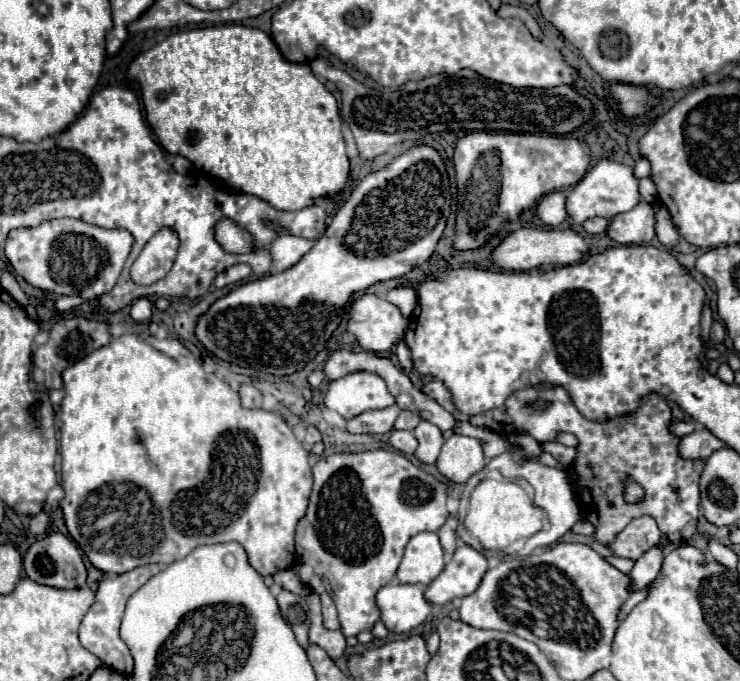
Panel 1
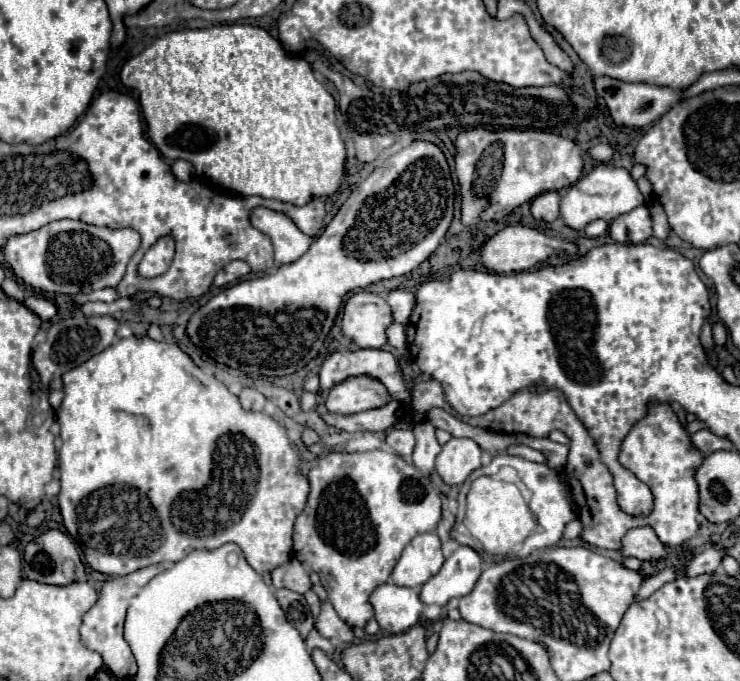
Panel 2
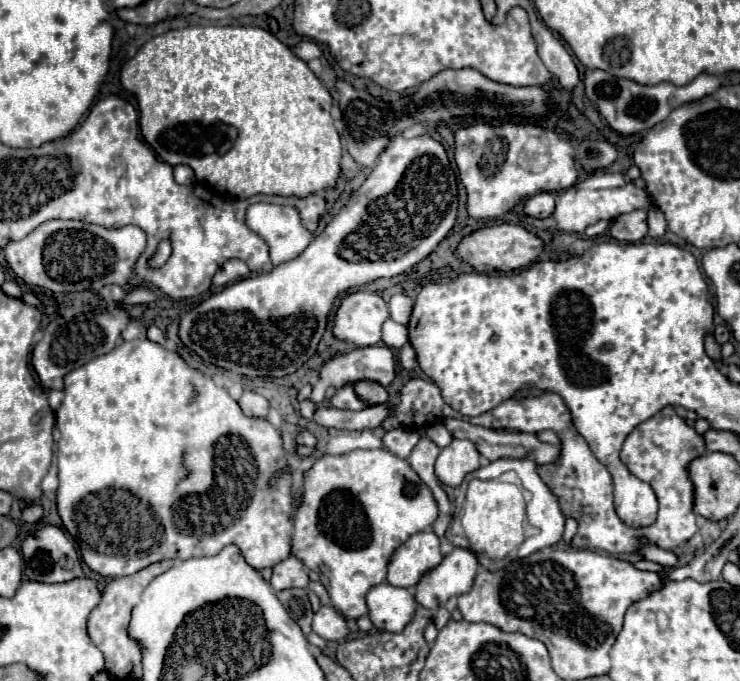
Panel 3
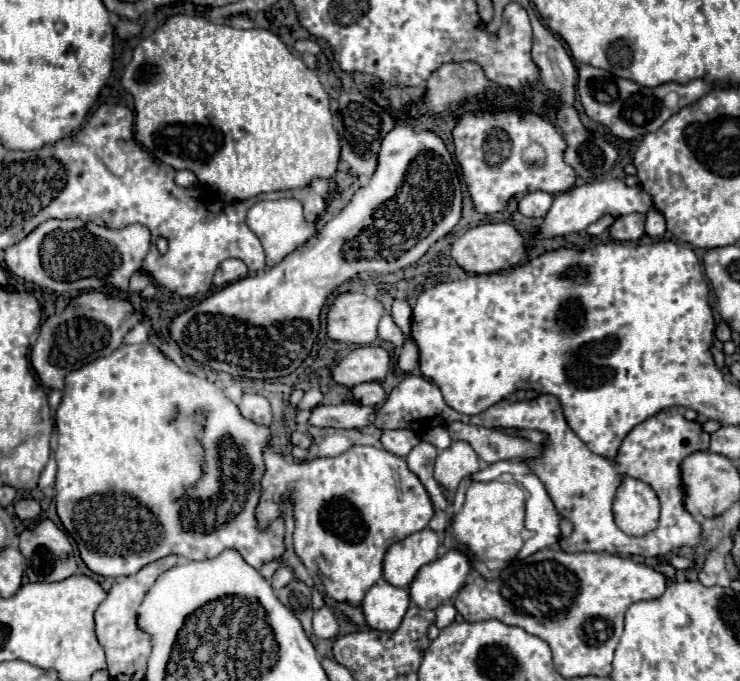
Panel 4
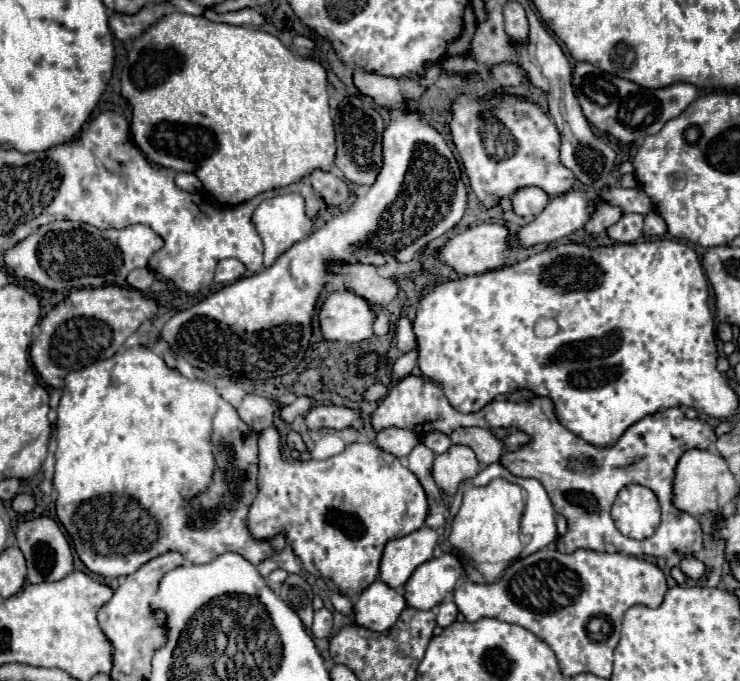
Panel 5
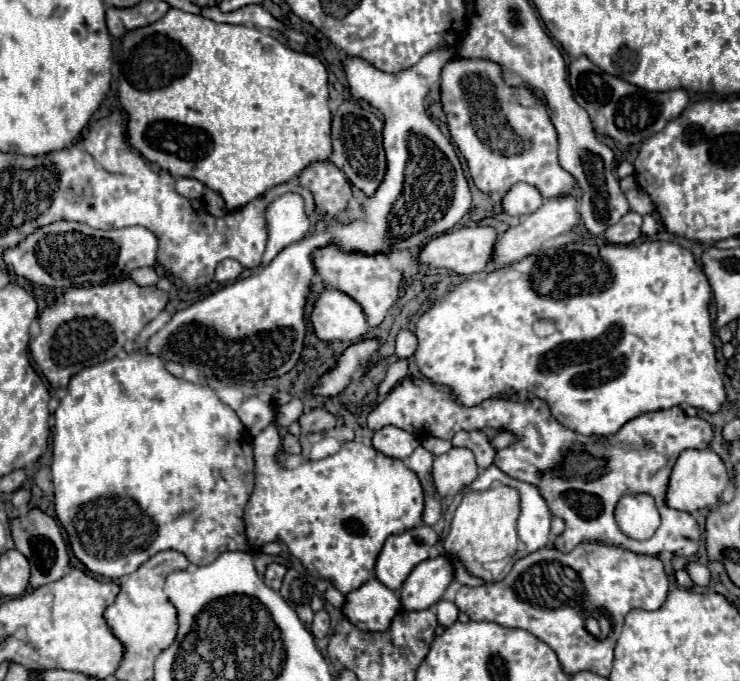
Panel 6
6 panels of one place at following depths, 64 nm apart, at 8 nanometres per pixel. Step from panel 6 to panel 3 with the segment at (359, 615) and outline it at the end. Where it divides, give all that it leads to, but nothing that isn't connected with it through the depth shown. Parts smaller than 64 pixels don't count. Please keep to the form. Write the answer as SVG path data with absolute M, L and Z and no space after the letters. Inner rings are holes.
M388 582L374 586L368 592L366 602L374 628L386 632L402 632L418 608L414 592L408 588L392 586Z

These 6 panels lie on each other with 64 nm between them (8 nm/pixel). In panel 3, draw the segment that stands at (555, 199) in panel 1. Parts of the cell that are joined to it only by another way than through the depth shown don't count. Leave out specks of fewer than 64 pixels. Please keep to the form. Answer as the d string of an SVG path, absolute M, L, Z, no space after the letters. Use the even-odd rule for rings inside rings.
M540 192L526 200L524 212L532 218L550 218L556 208L556 196L552 192Z

